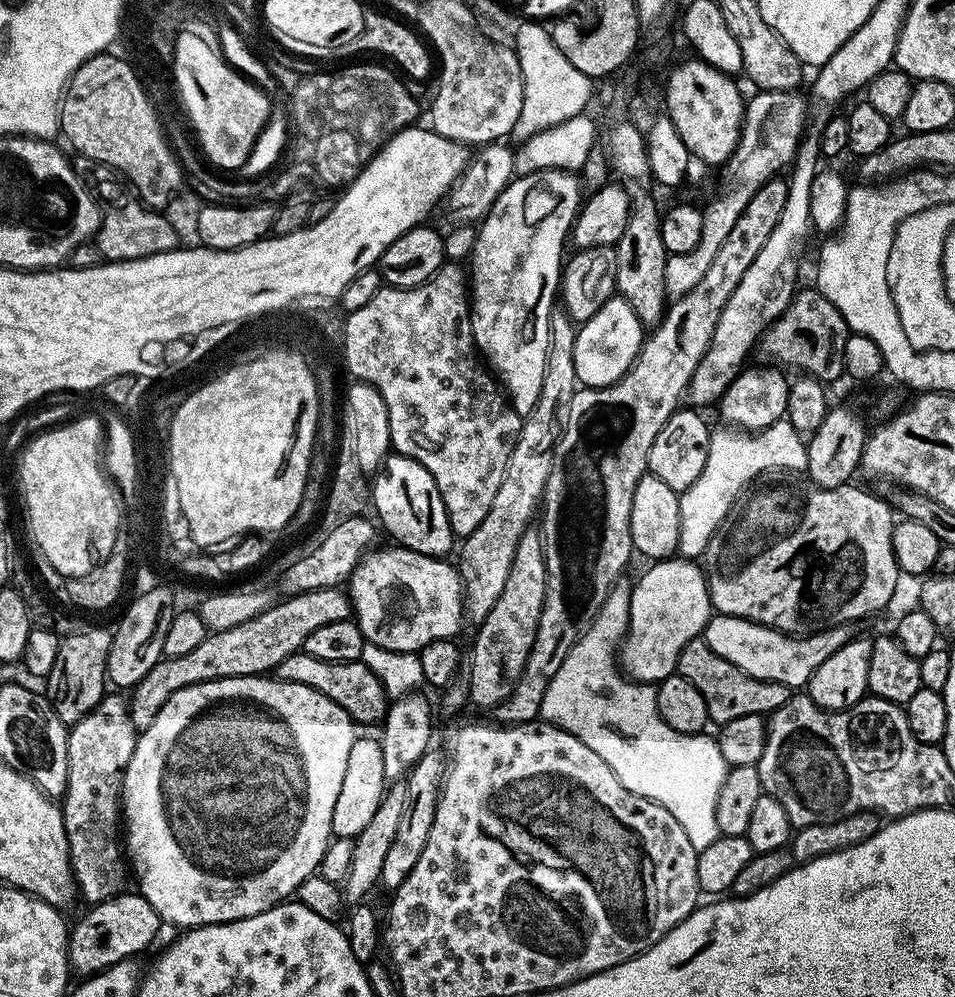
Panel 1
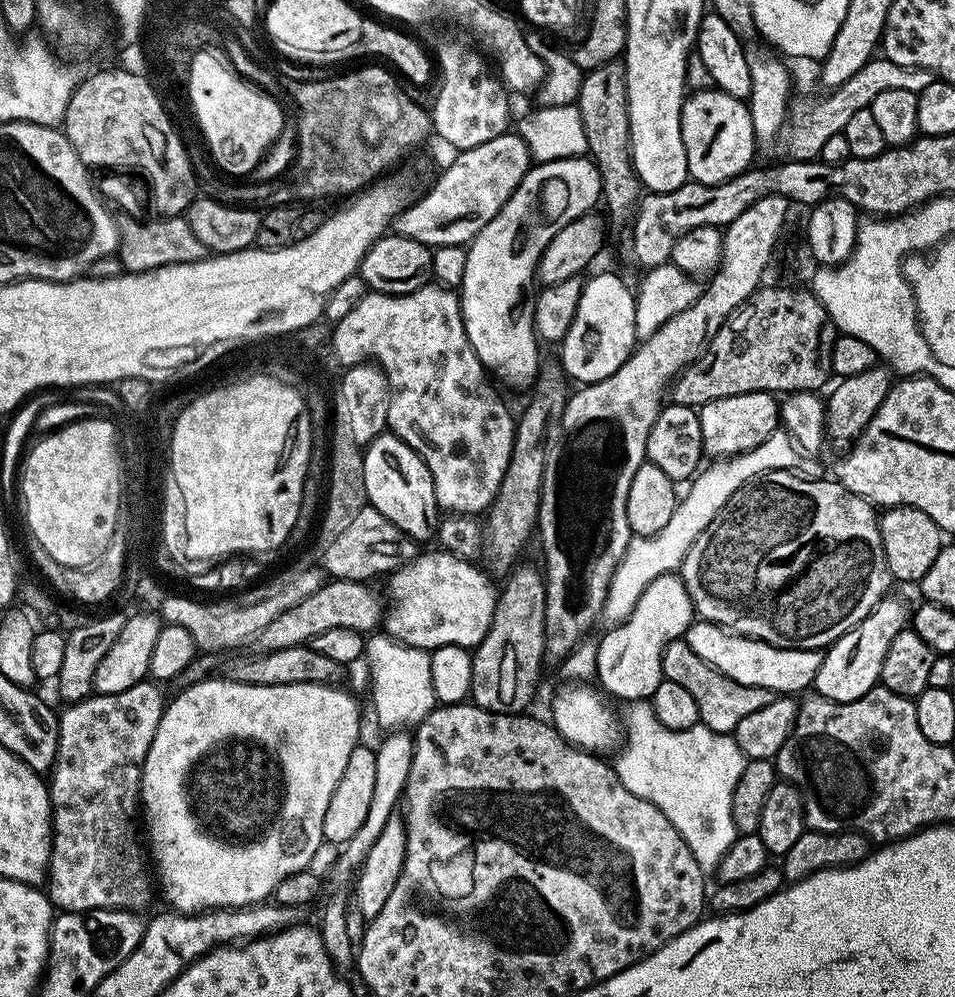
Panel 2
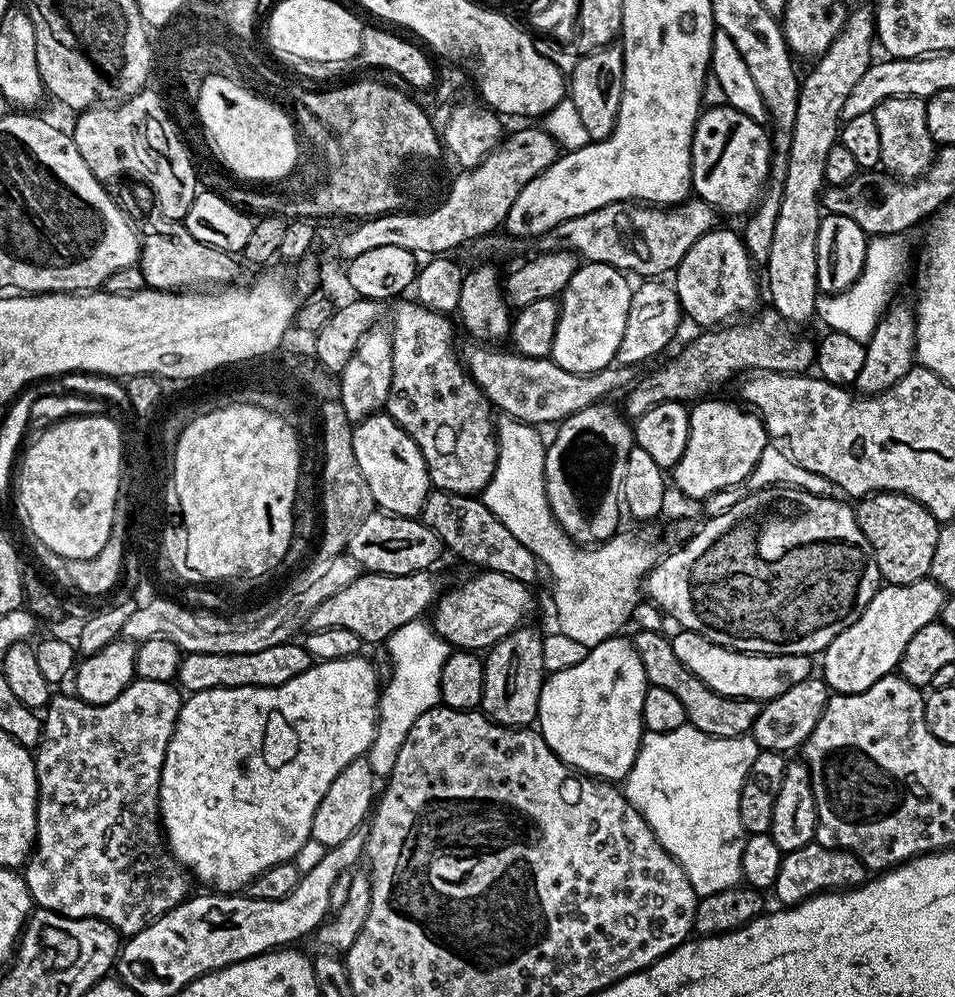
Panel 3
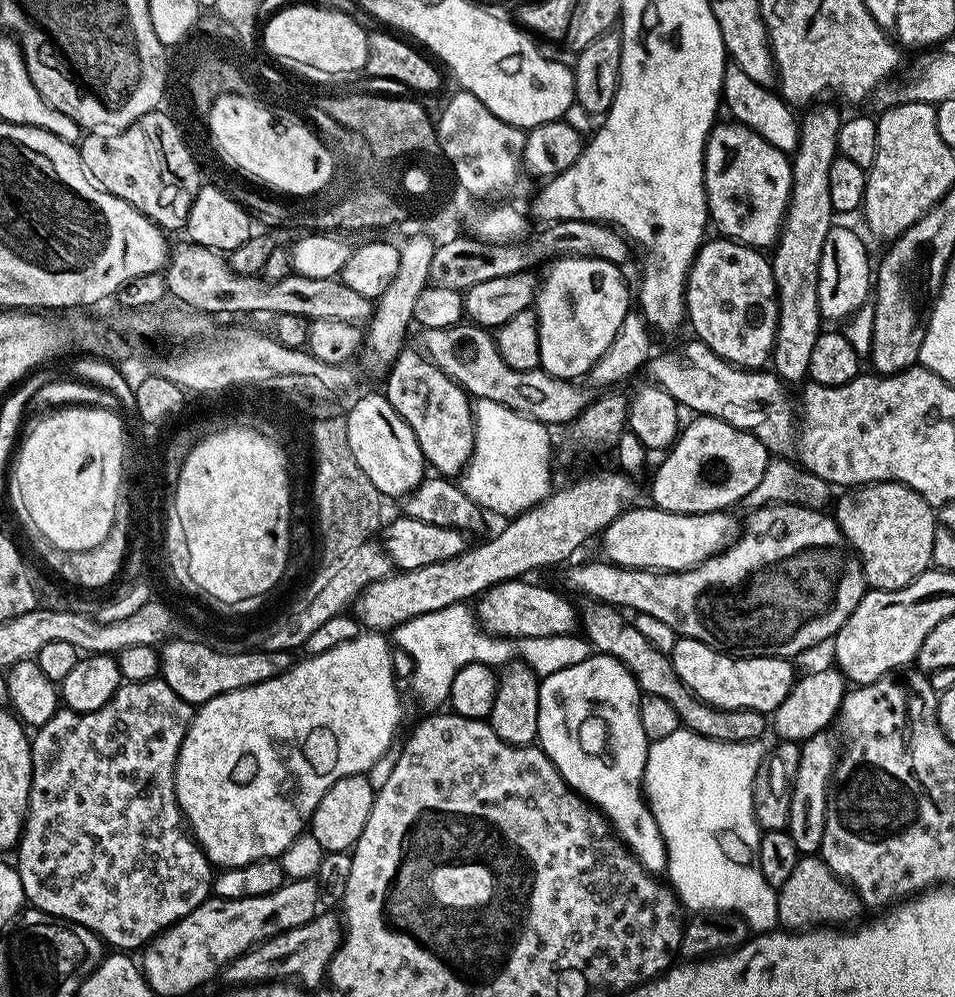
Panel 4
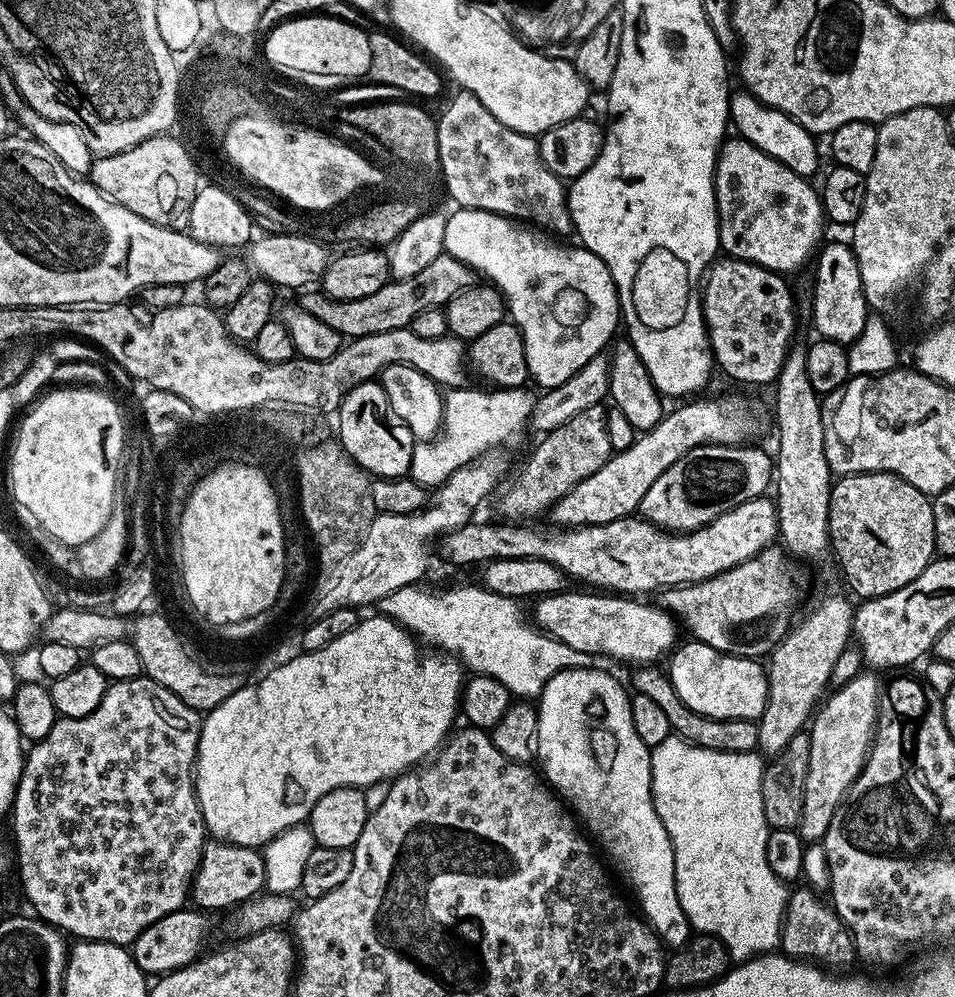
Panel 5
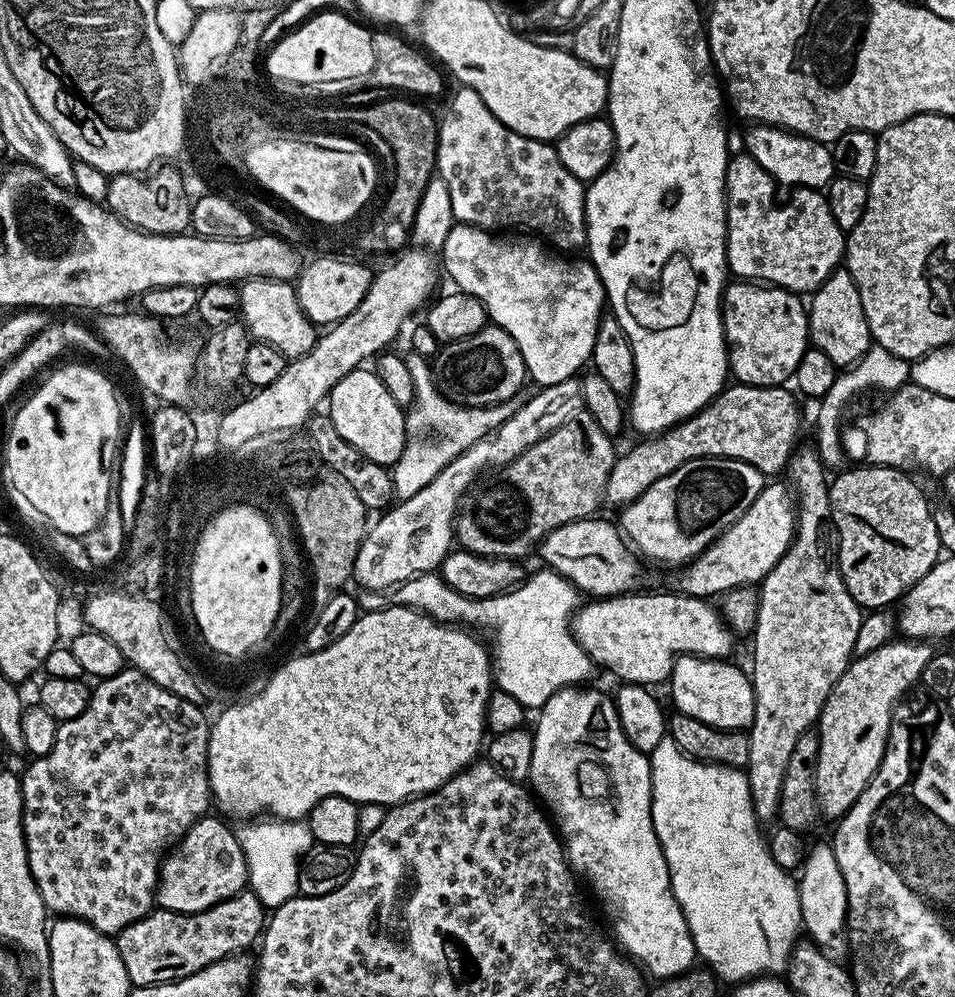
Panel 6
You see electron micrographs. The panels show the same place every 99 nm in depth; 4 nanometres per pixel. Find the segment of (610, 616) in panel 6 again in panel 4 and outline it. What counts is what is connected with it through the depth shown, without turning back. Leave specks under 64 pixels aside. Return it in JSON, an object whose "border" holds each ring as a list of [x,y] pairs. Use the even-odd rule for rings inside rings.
{"border":[[[524,578],[507,580],[489,588],[486,595],[479,601],[478,623],[485,632],[497,638],[527,638],[538,640],[541,638],[564,638],[569,635],[572,627],[577,627],[578,612],[572,609],[570,601],[559,596],[552,588],[543,588],[543,583],[529,583]]]}

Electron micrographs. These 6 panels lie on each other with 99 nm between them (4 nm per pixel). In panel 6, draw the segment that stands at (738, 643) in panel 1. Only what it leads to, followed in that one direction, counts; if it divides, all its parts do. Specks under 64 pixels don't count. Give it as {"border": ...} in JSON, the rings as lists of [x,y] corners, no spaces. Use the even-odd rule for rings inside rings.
{"border":[[[706,656],[676,657],[672,666],[670,685],[672,684],[672,700],[675,711],[686,714],[690,718],[698,718],[698,722],[706,722],[715,728],[735,728],[747,730],[754,722],[754,706],[756,695],[752,689],[752,677],[736,664],[728,664],[724,658]]]}

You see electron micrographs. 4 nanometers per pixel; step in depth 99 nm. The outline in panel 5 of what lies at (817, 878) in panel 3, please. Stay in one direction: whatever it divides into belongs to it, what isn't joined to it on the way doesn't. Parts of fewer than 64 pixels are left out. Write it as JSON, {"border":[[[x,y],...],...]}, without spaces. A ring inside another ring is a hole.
{"border":[[[802,886],[788,897],[788,907],[784,913],[784,924],[780,928],[779,951],[794,960],[815,962],[832,970],[844,970],[851,960],[857,959],[852,935],[840,920],[835,908],[827,899],[819,900],[811,887]]]}

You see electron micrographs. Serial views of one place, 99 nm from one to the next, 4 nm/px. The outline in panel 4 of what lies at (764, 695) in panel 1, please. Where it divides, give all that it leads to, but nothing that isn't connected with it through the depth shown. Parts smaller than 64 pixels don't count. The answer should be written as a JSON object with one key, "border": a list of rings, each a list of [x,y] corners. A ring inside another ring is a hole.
{"border":[[[599,602],[585,603],[583,612],[582,608],[582,628],[584,624],[583,635],[589,644],[597,653],[605,656],[613,656],[618,662],[622,662],[622,666],[626,666],[630,670],[630,674],[635,678],[636,684],[641,693],[653,696],[654,698],[662,698],[662,702],[670,702],[670,706],[674,706],[674,714],[678,714],[681,725],[687,728],[689,732],[696,732],[700,736],[705,736],[711,740],[725,740],[726,742],[746,742],[747,740],[761,739],[766,732],[766,716],[765,713],[758,710],[750,710],[749,708],[739,708],[738,710],[730,710],[729,708],[715,708],[712,704],[707,704],[705,700],[699,700],[692,691],[678,678],[678,674],[672,665],[671,655],[667,651],[664,652],[660,648],[655,648],[638,629],[632,624],[627,624],[623,620],[621,613],[617,611],[613,605],[601,604]]]}

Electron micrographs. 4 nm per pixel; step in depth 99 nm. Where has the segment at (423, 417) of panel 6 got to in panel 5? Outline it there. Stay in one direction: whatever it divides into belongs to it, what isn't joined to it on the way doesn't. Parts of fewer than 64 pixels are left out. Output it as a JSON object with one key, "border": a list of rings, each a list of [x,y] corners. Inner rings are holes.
{"border":[[[471,386],[445,389],[442,394],[444,397],[444,423],[441,432],[438,437],[429,441],[419,441],[413,445],[409,477],[427,489],[439,488],[444,485],[455,469],[475,462],[477,458],[493,448],[504,448],[507,447],[506,444],[518,441],[524,428],[527,429],[534,407],[538,402],[537,391],[534,392],[530,389],[531,387],[528,386],[501,390],[486,389],[490,392],[474,390]]]}

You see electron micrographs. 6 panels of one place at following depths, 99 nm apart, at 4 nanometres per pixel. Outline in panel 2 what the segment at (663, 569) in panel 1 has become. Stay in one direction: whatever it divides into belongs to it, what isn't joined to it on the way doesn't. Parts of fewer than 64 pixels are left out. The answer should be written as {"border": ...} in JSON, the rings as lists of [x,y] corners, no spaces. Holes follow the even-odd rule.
{"border":[[[669,574],[654,578],[638,598],[637,605],[629,614],[628,619],[623,623],[617,623],[609,627],[609,632],[605,634],[596,644],[596,675],[595,679],[600,680],[600,684],[612,696],[617,696],[623,702],[634,700],[647,701],[658,690],[661,680],[664,679],[662,670],[662,654],[671,640],[679,640],[688,627],[694,622],[694,609],[692,599],[686,590],[683,580],[679,575]]]}

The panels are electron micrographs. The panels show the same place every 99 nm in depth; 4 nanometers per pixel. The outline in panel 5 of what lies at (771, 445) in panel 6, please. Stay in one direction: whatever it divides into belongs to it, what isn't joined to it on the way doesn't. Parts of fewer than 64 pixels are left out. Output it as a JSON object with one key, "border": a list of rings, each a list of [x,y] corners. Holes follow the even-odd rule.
{"border":[[[720,396],[717,400],[692,398],[681,408],[669,411],[649,432],[641,432],[626,450],[616,452],[590,478],[563,496],[550,510],[551,523],[562,528],[582,528],[585,524],[605,524],[622,520],[639,509],[646,490],[690,450],[703,444],[751,445],[760,436],[760,418],[742,396]]]}

